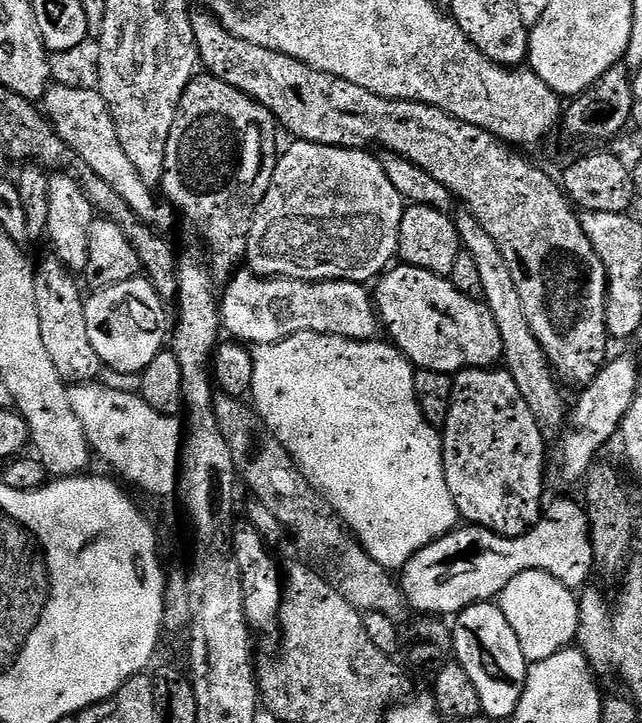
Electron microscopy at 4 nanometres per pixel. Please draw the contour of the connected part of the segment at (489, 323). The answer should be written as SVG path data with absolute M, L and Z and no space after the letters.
M400 262L389 267L374 287L374 308L379 323L380 320L384 323L385 330L392 335L391 343L417 369L455 374L501 363L502 337L490 310L479 299L456 289L449 277Z

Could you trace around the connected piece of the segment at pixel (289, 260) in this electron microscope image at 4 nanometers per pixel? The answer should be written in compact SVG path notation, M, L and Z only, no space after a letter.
M296 140L280 156L272 177L268 180L268 189L260 200L260 209L254 212L248 233L246 264L261 278L287 278L289 280L352 280L356 284L367 285L375 281L397 259L400 246L400 223L404 217L404 208L400 196L394 190L390 178L386 178L384 165L371 156L371 151L359 148L335 148L329 144L315 144L309 140Z

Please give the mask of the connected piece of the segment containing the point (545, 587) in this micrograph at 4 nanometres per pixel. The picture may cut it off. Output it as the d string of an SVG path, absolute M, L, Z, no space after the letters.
M538 570L518 574L518 578L510 581L500 593L500 610L518 636L522 654L529 662L550 658L550 654L558 654L575 641L582 619L576 596L577 593L558 582L558 578Z

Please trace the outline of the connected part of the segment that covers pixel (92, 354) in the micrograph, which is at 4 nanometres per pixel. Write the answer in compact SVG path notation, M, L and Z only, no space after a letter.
M55 258L38 264L35 274L34 298L38 306L38 326L42 328L42 343L46 346L50 362L54 362L60 377L73 385L95 381L99 377L96 375L102 371L102 365L92 345L89 321L84 321L84 300L80 297L81 285L77 277Z

